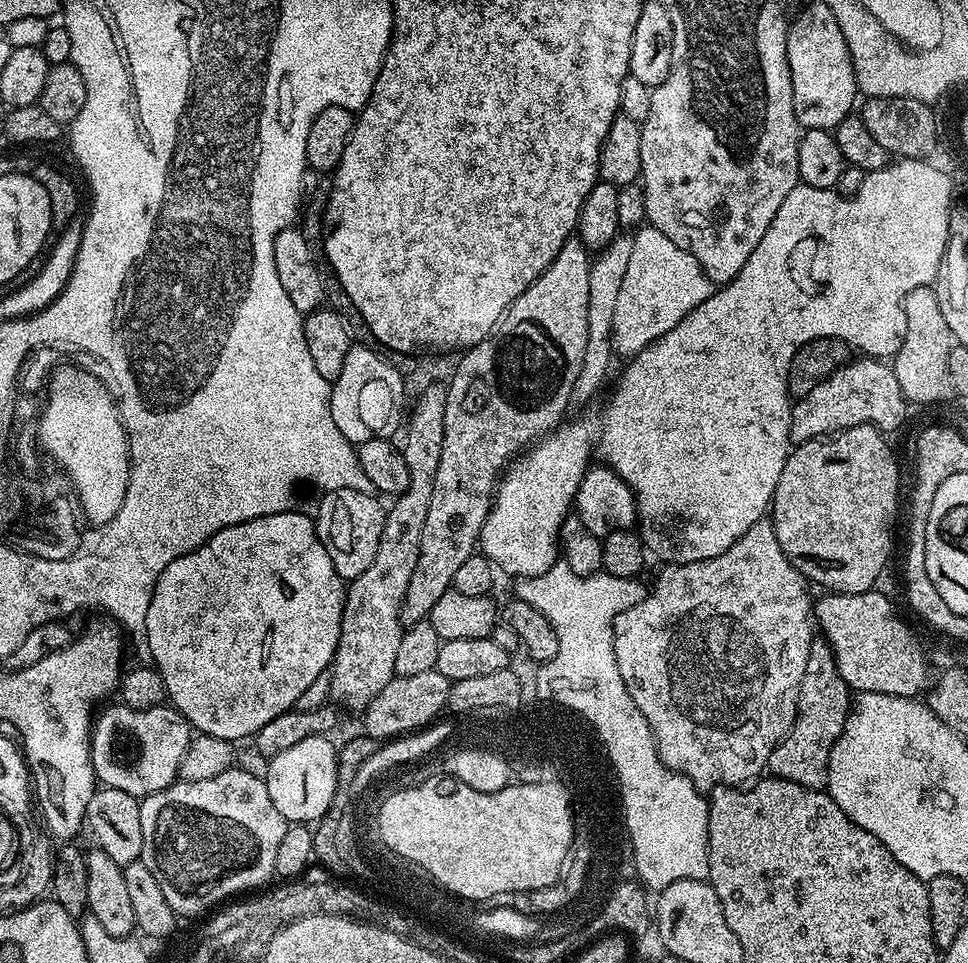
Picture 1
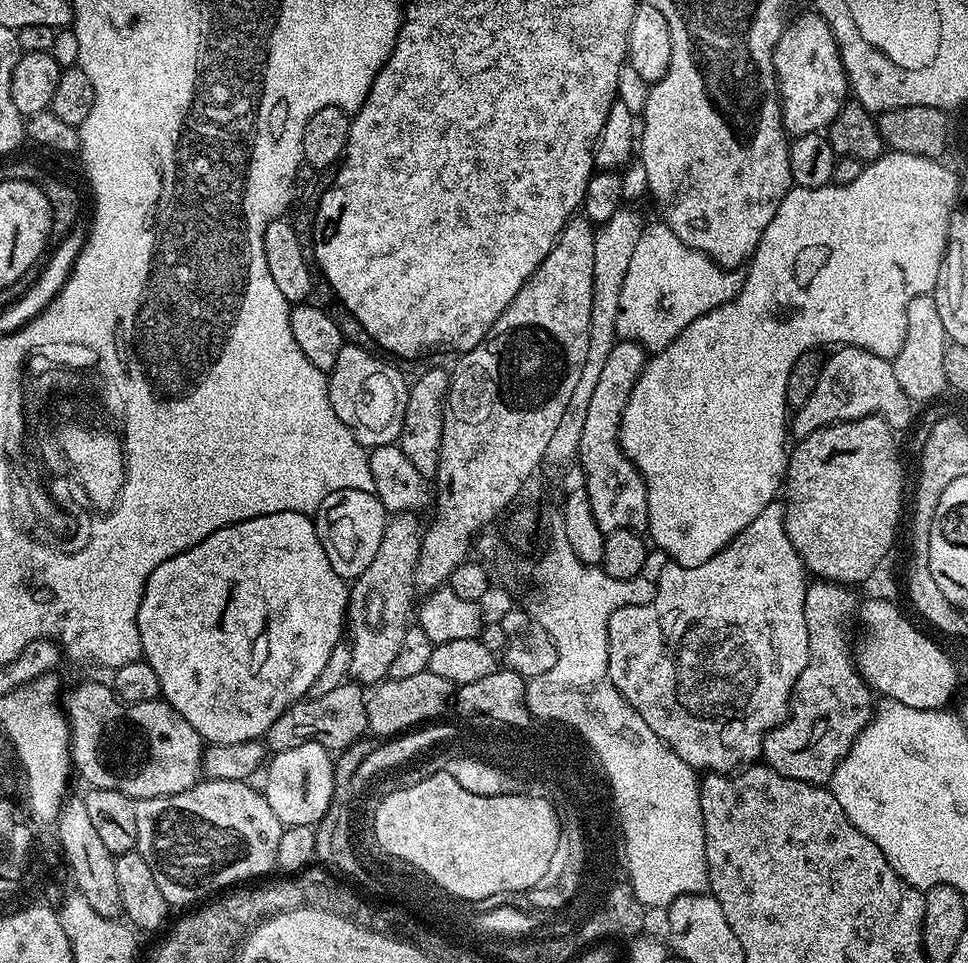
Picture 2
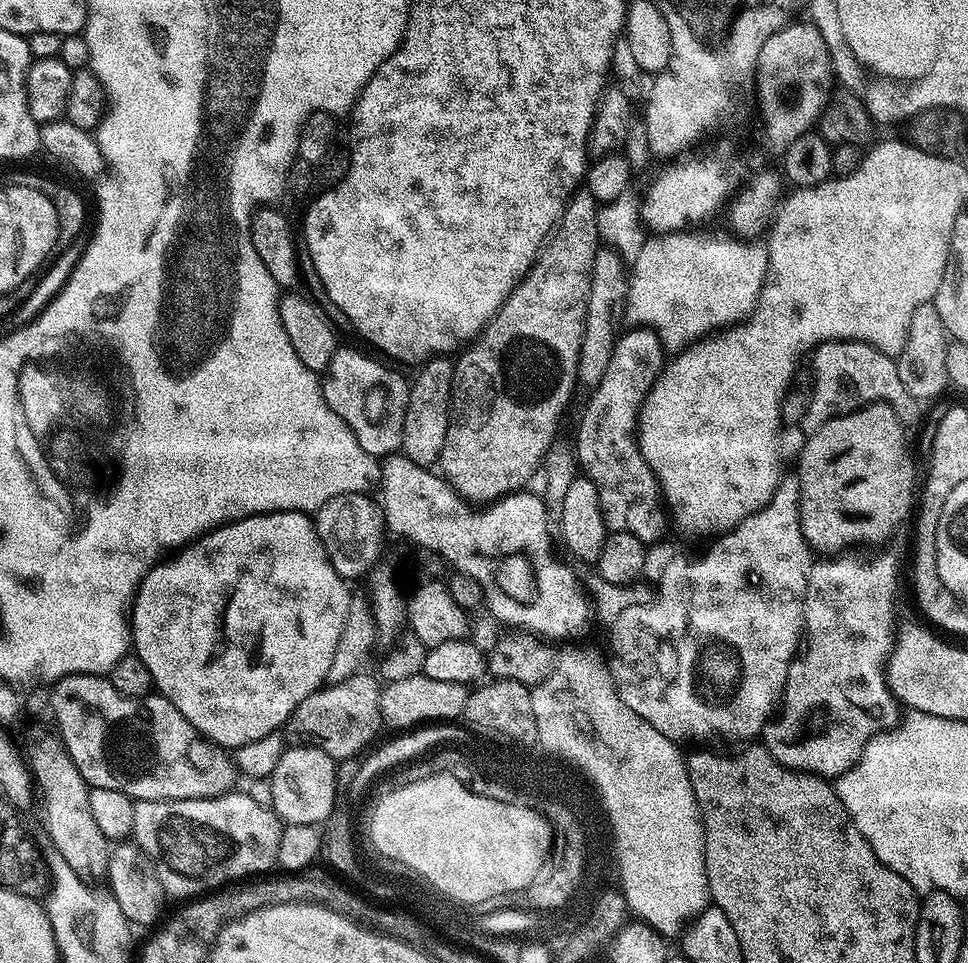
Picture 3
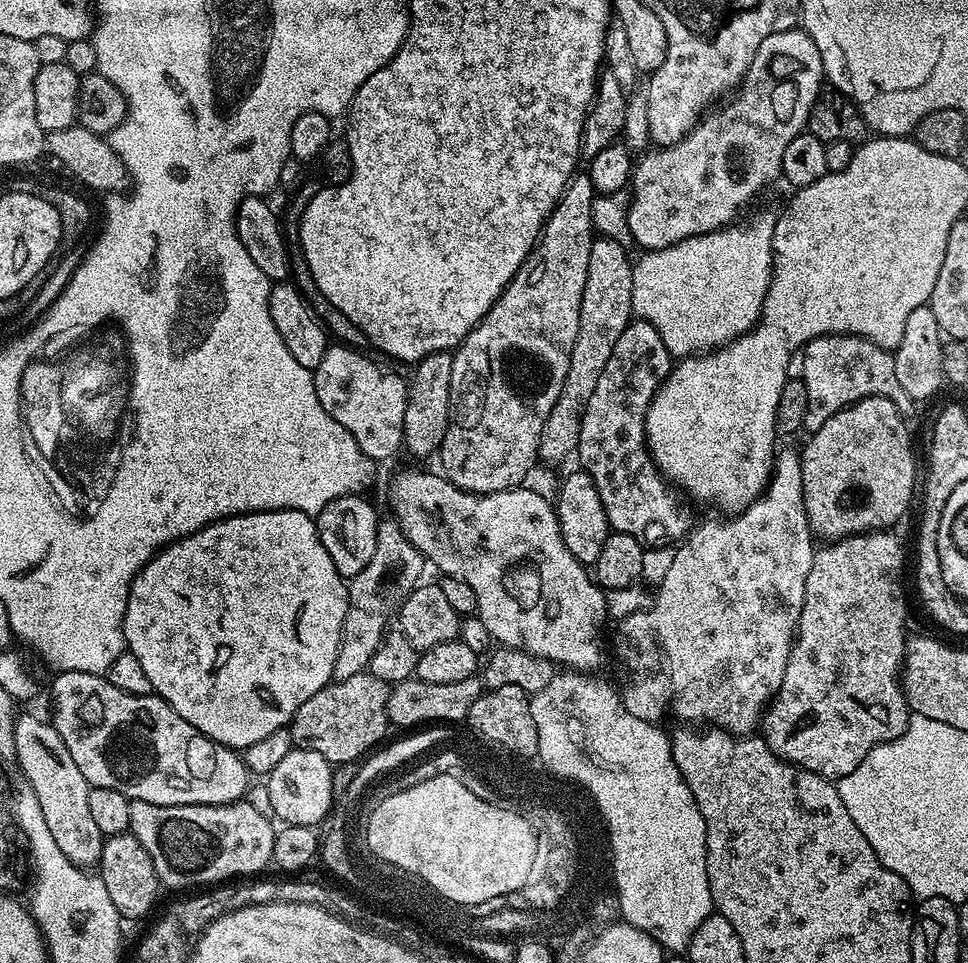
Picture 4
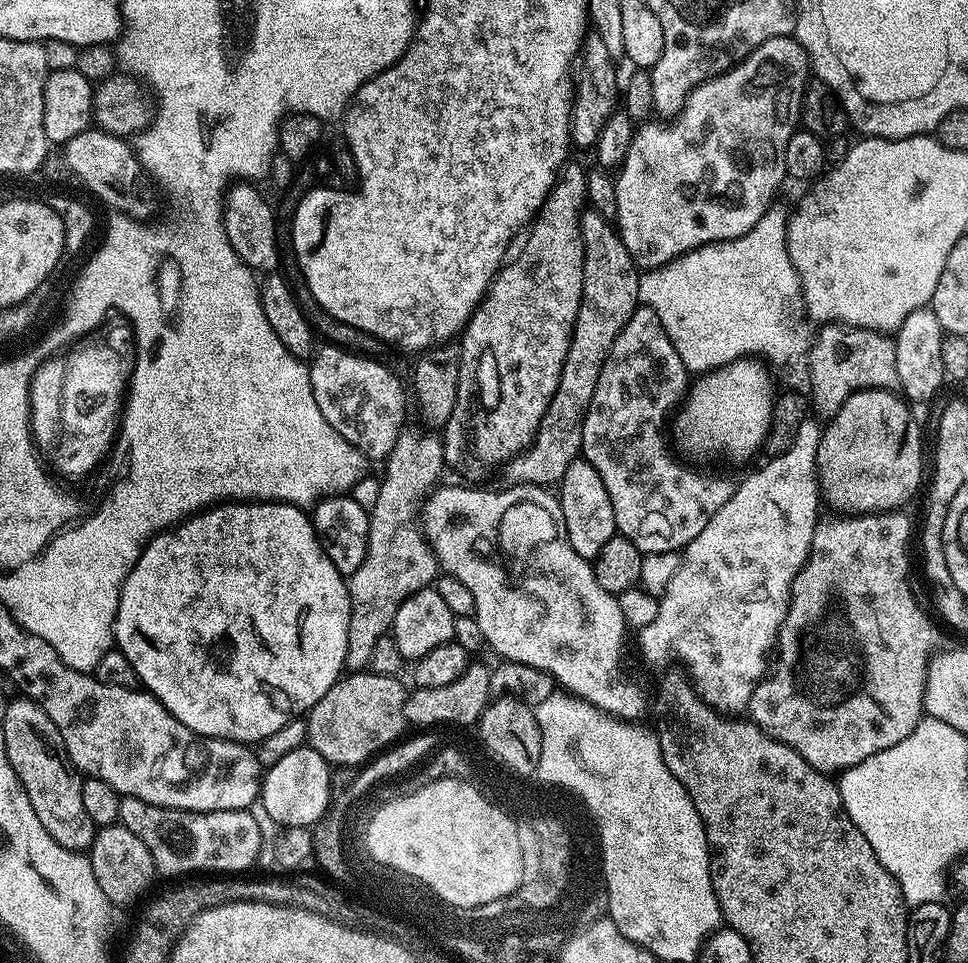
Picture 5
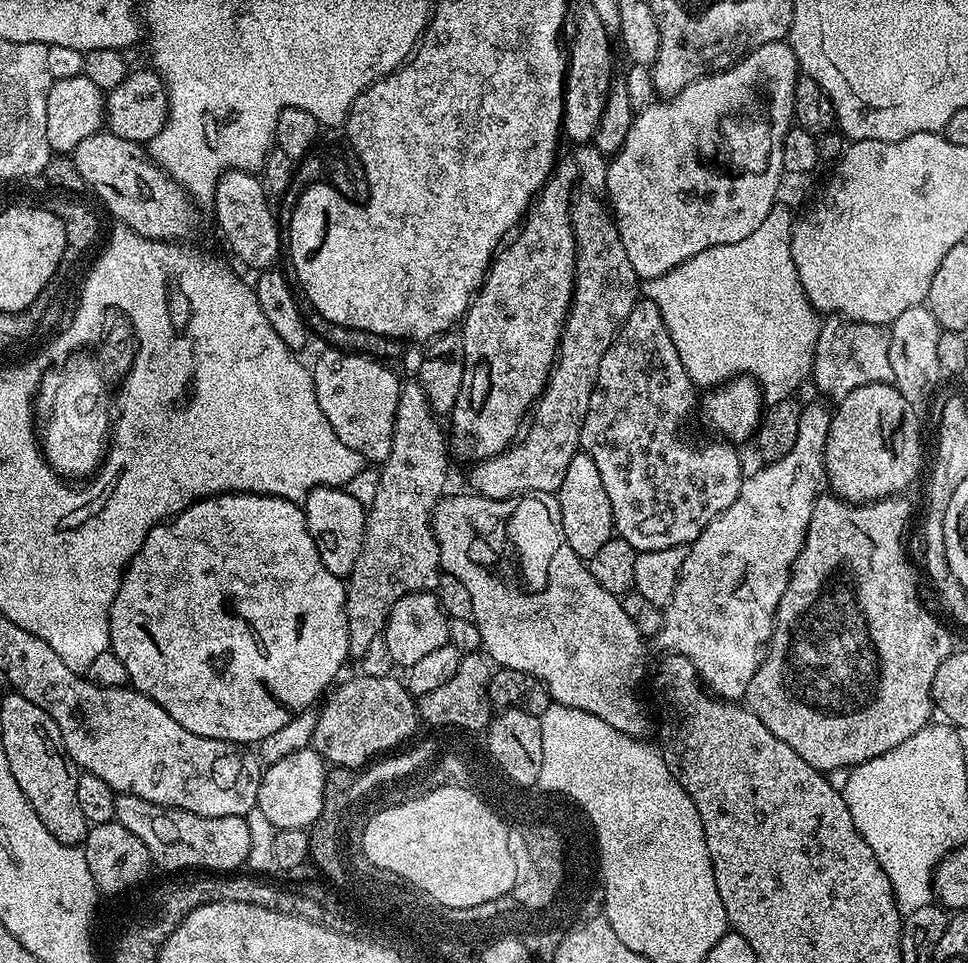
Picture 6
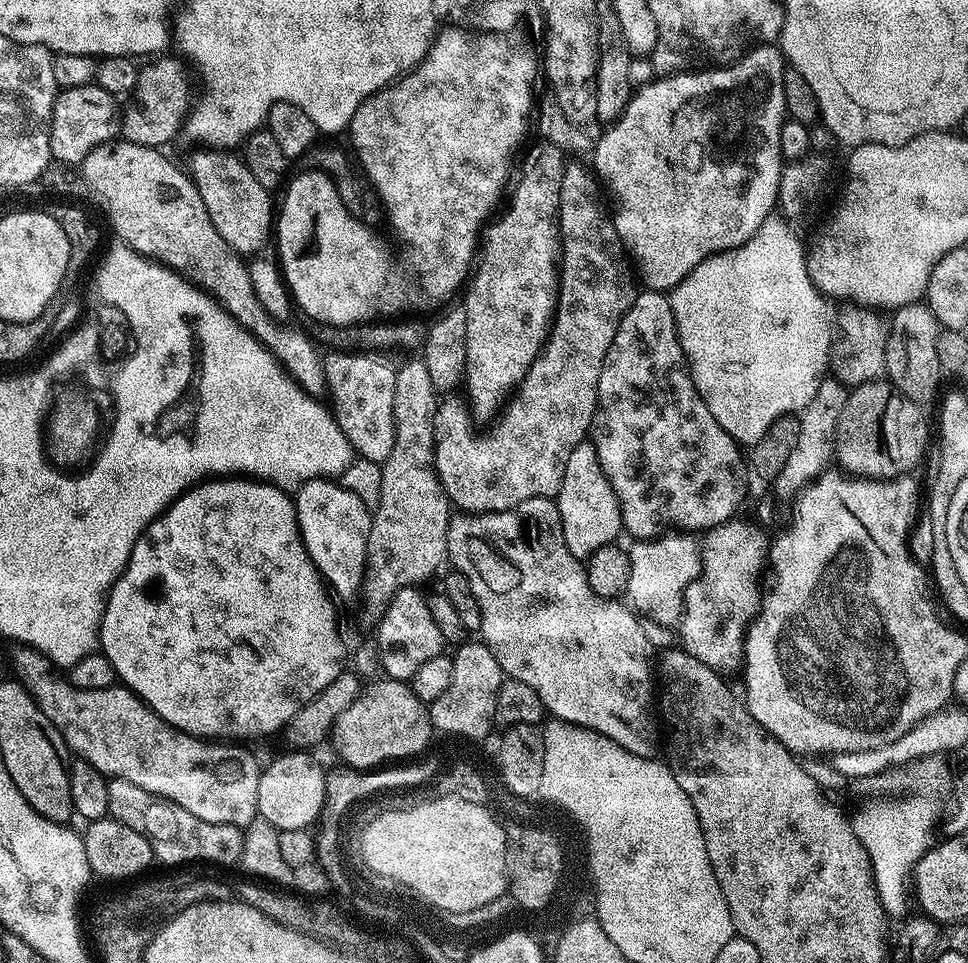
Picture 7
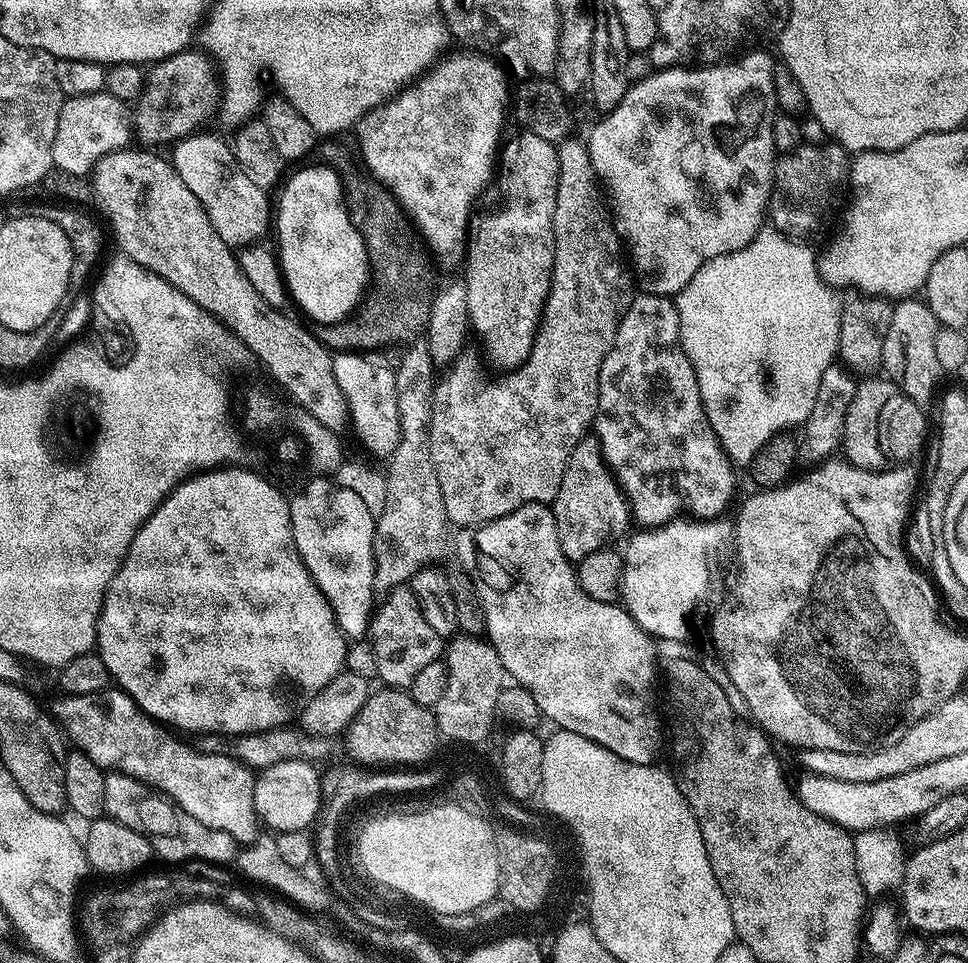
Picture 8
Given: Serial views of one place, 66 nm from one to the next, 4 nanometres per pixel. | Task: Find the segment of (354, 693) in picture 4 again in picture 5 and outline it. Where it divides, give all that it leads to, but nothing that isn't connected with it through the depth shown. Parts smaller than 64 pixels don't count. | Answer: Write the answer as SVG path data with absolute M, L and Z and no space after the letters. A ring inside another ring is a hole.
M371 670L354 672L337 680L322 698L306 714L306 744L313 748L332 766L357 766L371 761L389 746L395 745L405 735L404 701L406 688L399 684L396 676L383 676Z

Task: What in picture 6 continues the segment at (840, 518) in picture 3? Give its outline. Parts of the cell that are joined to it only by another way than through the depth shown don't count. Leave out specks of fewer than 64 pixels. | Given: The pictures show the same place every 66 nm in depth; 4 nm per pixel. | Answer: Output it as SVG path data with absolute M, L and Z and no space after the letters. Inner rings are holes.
M895 383L891 384L871 384L870 386L858 386L846 398L835 405L832 412L830 430L826 434L826 450L824 451L824 474L826 484L835 495L849 502L871 502L873 500L884 500L888 496L899 496L907 493L907 488L916 480L916 475L920 472L920 420L916 417L917 409L897 390Z

